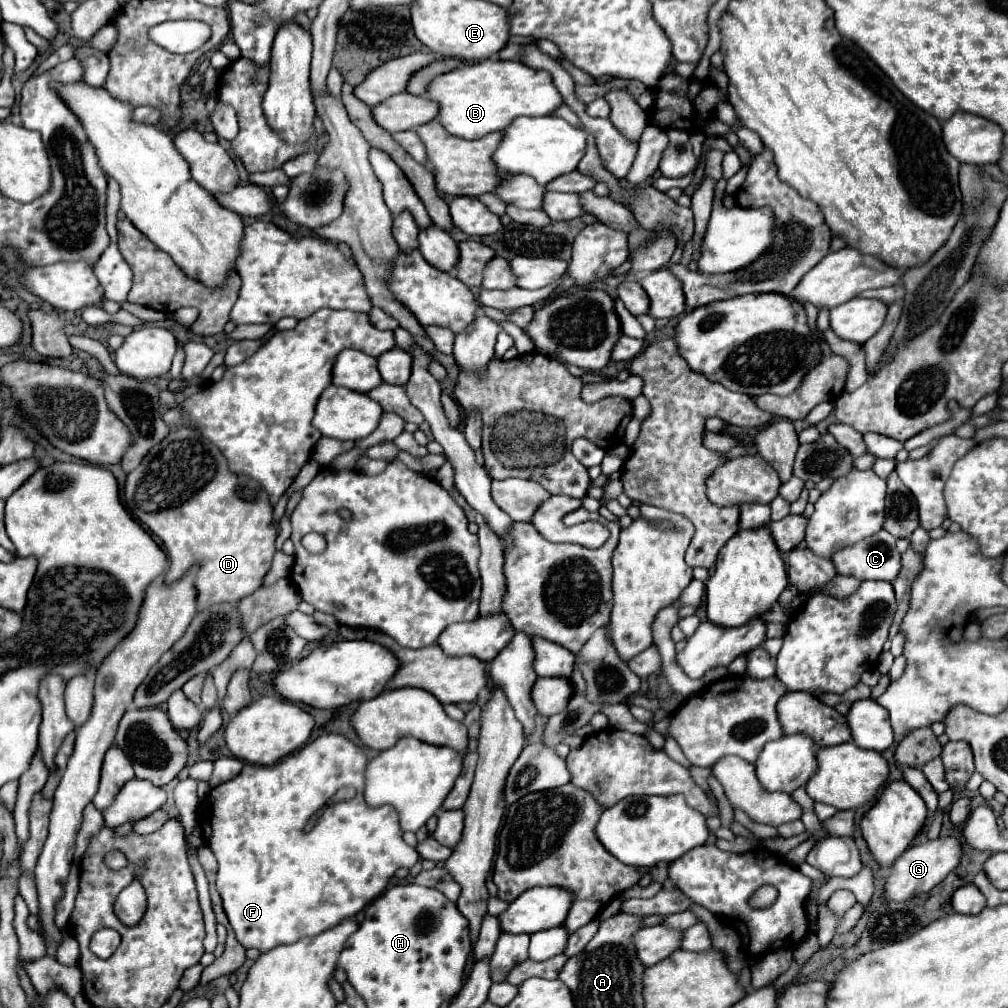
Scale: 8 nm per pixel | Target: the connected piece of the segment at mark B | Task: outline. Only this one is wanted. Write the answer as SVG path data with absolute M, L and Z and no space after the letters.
M481 60L475 64L461 64L459 68L437 76L425 94L429 100L439 102L441 110L437 120L443 124L443 128L459 138L483 138L489 132L505 130L515 118L519 116L547 116L553 114L563 104L561 94L555 90L555 84L551 82L551 74L545 70L535 70L531 66L525 66L519 60Z

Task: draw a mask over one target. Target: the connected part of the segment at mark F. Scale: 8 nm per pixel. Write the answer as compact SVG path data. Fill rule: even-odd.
M323 734L323 736L319 736L319 738L311 740L311 742L307 742L307 746L303 746L303 748L297 750L295 754L289 754L287 758L283 758L281 762L277 762L275 766L245 764L239 776L235 776L233 780L225 782L225 784L221 784L221 786L217 786L217 788L213 788L213 790L207 794L207 798L203 800L199 824L203 826L201 830L203 830L203 836L205 836L205 840L207 840L207 846L211 848L211 852L215 854L217 862L219 862L217 890L219 890L219 894L221 894L223 908L225 908L225 914L227 914L227 918L229 918L233 930L235 930L235 936L237 936L237 940L239 940L245 948L257 948L257 950L261 950L261 952L267 952L267 950L271 950L271 948L275 948L275 946L291 944L291 942L297 942L297 940L301 940L301 938L305 938L305 936L317 936L317 934L325 932L325 930L337 926L339 922L357 916L357 912L361 912L373 898L377 898L377 896L385 890L389 878L391 878L399 868L403 868L403 866L405 866L405 868L413 868L413 866L417 864L419 854L417 854L415 848L411 848L409 844L405 844L403 832L401 832L401 828L399 828L399 816L397 816L395 808L393 808L393 806L369 808L367 802L365 802L365 798L363 798L363 790L365 790L365 766L367 766L367 762L369 762L369 760L367 760L363 748L355 746L355 744L353 744L351 740L347 740L345 736L341 736L341 734ZM343 786L355 786L355 790L357 790L355 798L351 798L351 800L347 800L347 802L337 802L337 804L325 806L325 804L329 802L329 798L331 798L339 788L343 788ZM323 806L325 806L325 810L323 810L323 814L317 818L315 828L313 828L309 834L305 834L303 828L305 828L309 816L313 816L313 814L315 814L319 808L323 808Z

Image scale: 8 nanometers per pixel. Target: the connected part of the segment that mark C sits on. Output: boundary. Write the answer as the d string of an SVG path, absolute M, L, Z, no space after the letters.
M879 530L855 546L847 546L835 552L831 560L839 574L855 576L861 580L893 582L901 566L895 538L887 530Z

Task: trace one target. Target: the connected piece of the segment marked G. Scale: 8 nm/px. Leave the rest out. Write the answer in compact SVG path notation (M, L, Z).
M955 838L925 840L925 842L917 844L917 846L911 846L891 866L891 874L889 874L887 882L885 882L883 896L889 902L905 902L905 900L913 898L915 894L929 892L941 880L945 880L949 872L953 872L957 868L959 860L961 860L961 842L955 840Z

